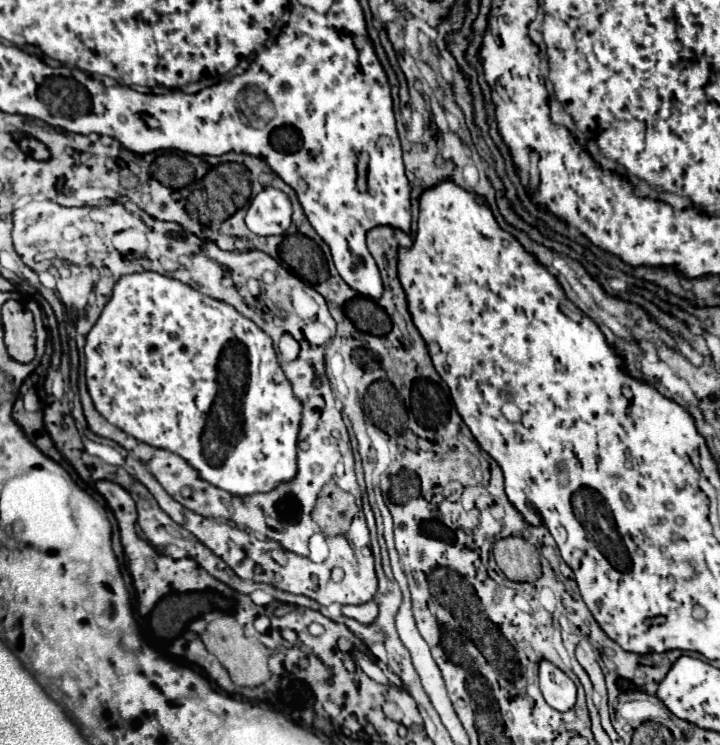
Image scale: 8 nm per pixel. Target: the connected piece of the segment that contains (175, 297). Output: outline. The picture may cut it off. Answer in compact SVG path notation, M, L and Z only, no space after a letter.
M158 272L126 274L116 282L116 286L112 290L112 298L106 302L98 322L92 326L92 330L88 334L88 342L84 346L84 354L86 354L88 392L92 396L96 410L110 424L114 424L116 428L134 436L136 440L182 456L198 472L198 478L210 482L212 486L226 490L228 494L238 496L238 498L246 498L246 496L260 494L260 492L270 492L270 490L278 488L280 484L292 482L296 478L296 472L298 472L296 448L298 448L298 432L300 432L300 422L302 422L302 402L294 396L292 384L286 378L286 374L276 358L272 338L264 330L260 330L250 318L242 316L236 308L232 308L230 304L210 298L180 280L162 276Z

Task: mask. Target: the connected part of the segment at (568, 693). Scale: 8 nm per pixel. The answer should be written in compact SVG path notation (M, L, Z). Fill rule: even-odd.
M548 660L540 662L540 690L546 702L560 712L570 710L576 702L574 682Z

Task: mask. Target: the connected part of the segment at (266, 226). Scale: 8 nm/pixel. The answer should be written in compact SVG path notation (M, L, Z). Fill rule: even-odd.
M264 188L248 206L246 226L260 236L284 234L292 224L292 202L278 188Z

